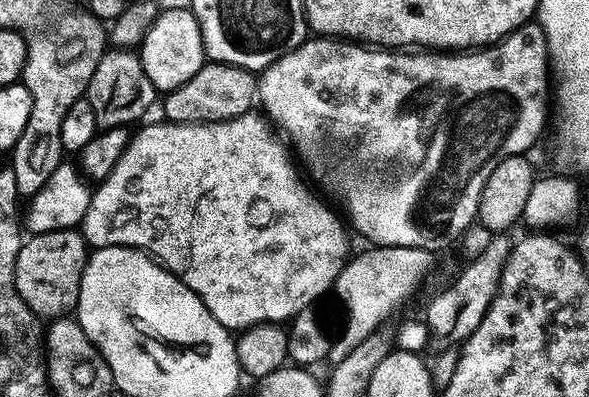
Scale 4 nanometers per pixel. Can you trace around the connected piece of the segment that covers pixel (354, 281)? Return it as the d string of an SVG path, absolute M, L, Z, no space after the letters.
M372 245L366 249L344 265L333 287L347 310L342 333L339 332L332 342L329 360L334 363L352 353L366 337L380 329L379 326L419 289L436 259L433 252L413 246Z

